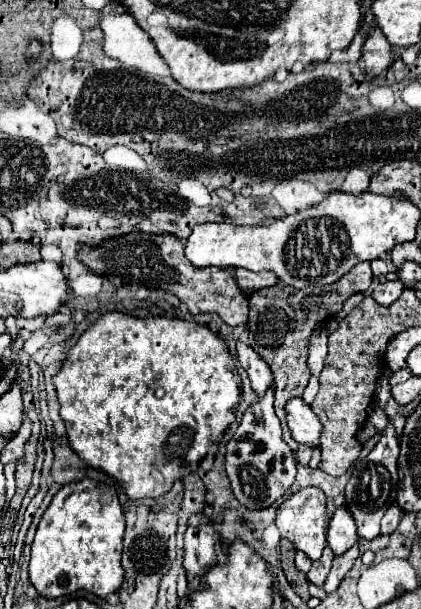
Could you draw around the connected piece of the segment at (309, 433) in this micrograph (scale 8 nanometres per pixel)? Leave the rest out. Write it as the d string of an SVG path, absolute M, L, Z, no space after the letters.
M300 397L290 399L286 403L286 419L288 419L290 433L298 443L318 447L318 439L320 439L320 433L322 433L322 423L314 415L310 405L306 405Z

